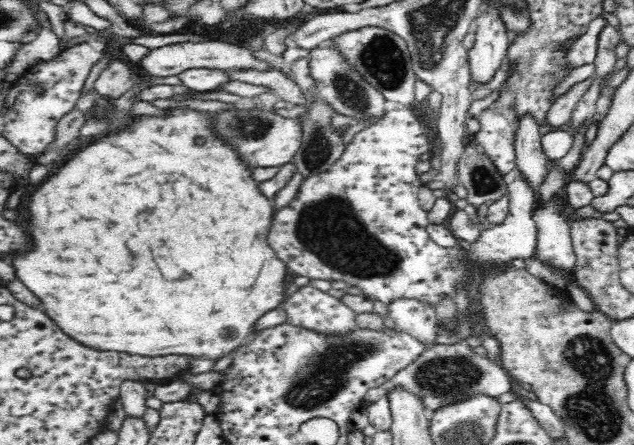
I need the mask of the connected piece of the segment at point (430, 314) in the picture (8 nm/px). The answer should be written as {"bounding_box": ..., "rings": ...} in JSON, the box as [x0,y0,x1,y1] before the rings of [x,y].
{"bounding_box":[388,299,439,349],"rings":[[[398,299],[388,305],[388,315],[393,319],[396,329],[409,334],[415,340],[425,344],[425,349],[430,348],[438,340],[439,328],[436,309],[425,302],[412,299]]]}

